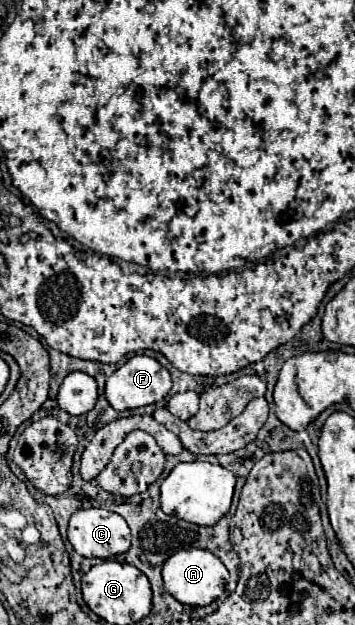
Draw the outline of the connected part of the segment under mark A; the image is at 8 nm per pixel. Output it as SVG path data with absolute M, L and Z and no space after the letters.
M185 549L185 551L177 551L173 553L165 565L163 565L163 583L165 589L183 605L191 605L191 607L199 607L199 605L209 605L213 603L219 595L223 595L225 591L225 579L229 577L229 571L225 569L225 565L219 561L219 557L215 557L209 551L203 549Z

